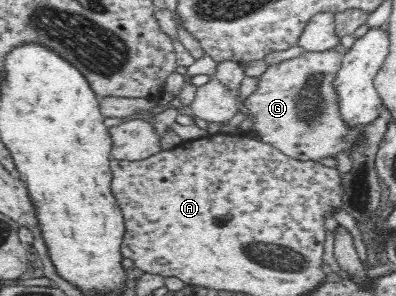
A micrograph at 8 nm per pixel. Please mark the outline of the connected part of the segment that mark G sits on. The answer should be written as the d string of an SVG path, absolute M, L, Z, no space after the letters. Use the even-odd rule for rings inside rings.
M335 49L325 52L301 53L293 58L287 58L279 63L269 65L257 77L255 90L242 100L245 106L245 118L251 120L251 134L254 139L279 149L289 158L299 161L325 160L337 158L339 154L349 154L357 142L363 138L363 129L359 125L349 125L342 118L339 109L339 96L334 80L342 63L342 54Z

